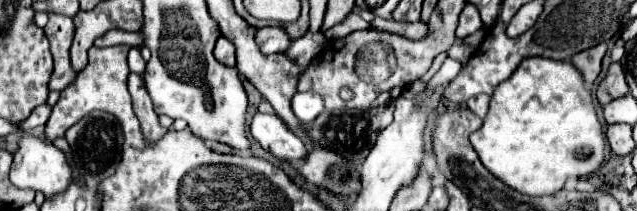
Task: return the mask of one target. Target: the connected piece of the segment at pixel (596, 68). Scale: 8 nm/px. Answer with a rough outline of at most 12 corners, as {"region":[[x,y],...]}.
{"region":[[607,44],[583,50],[573,56],[573,66],[593,86]]}

